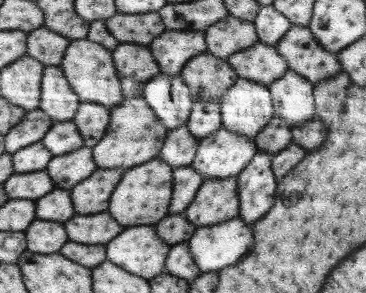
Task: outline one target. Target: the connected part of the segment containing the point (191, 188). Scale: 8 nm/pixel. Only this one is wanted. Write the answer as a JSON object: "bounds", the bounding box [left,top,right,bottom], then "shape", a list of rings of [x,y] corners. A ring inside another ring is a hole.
{"bounds":[169,165,205,215],"shape":[[[192,165],[186,167],[175,167],[174,169],[174,193],[171,201],[169,215],[184,213],[185,209],[192,203],[198,193],[198,188],[203,184],[205,178],[200,175]]]}

